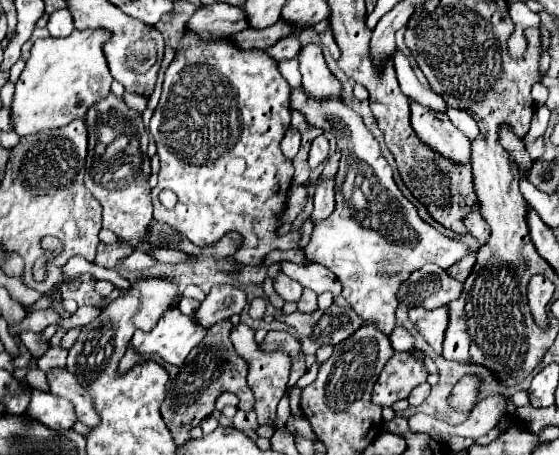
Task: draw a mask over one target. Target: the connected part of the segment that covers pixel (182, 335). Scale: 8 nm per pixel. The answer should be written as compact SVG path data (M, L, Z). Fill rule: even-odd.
M170 309L150 331L136 331L132 337L132 347L140 355L158 355L170 365L182 365L186 355L202 341L208 329L202 329L192 317L180 313L180 309Z

